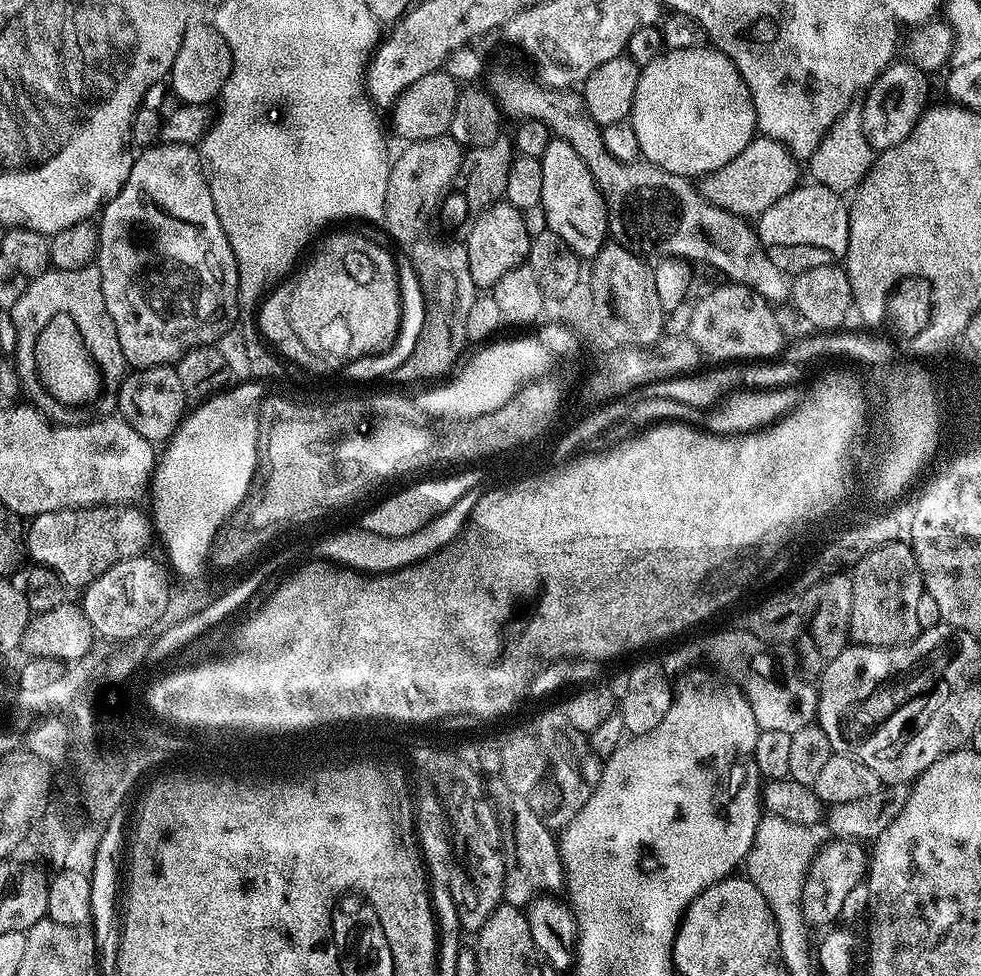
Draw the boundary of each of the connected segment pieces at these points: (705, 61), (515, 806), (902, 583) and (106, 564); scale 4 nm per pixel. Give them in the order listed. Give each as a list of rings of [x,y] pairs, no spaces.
[[[711,46],[690,50],[670,48],[654,58],[650,66],[641,68],[630,122],[634,126],[634,134],[638,134],[641,157],[647,163],[670,170],[670,174],[689,178],[703,178],[728,162],[734,162],[758,132],[754,102],[742,74],[738,74],[734,62],[730,62],[726,54]]]
[[[496,778],[490,784],[490,799],[496,810],[496,818],[500,821],[500,831],[502,833],[502,847],[504,849],[504,869],[506,878],[504,879],[503,903],[509,904],[511,908],[527,909],[533,901],[541,899],[545,894],[556,894],[560,888],[566,884],[566,865],[560,858],[560,846],[553,829],[548,828],[538,814],[530,806],[528,796],[518,794],[506,786],[502,778]]]
[[[897,538],[889,543],[880,545],[879,548],[873,548],[870,554],[866,554],[855,564],[851,569],[850,575],[852,577],[852,593],[854,594],[854,606],[850,610],[850,636],[855,643],[868,644],[871,648],[894,648],[897,644],[906,644],[909,640],[913,640],[913,638],[920,635],[922,629],[918,626],[917,607],[918,598],[922,598],[922,594],[924,593],[924,580],[920,576],[918,562],[912,553],[911,543]]]
[[[105,506],[102,508],[64,508],[60,512],[43,512],[37,516],[31,517],[26,524],[26,556],[27,559],[32,559],[33,565],[41,568],[48,568],[58,576],[61,582],[69,589],[77,588],[83,590],[88,587],[90,582],[94,582],[94,578],[98,578],[106,570],[110,570],[110,566],[118,566],[118,562],[129,560],[135,556],[145,555],[149,551],[148,543],[154,540],[154,525],[147,515],[144,516],[139,512],[139,507],[136,506]]]

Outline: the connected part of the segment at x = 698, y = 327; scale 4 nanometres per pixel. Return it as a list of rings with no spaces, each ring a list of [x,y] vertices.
[[[724,282],[695,307],[687,335],[712,362],[768,362],[786,348],[784,332],[772,311],[773,305],[746,285]]]

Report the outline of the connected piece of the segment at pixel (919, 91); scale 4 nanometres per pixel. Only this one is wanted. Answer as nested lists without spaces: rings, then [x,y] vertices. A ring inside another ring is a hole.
[[[911,62],[900,63],[889,64],[885,72],[862,96],[864,108],[862,107],[860,117],[866,134],[866,142],[870,142],[870,146],[877,153],[898,146],[898,142],[902,142],[902,138],[906,138],[914,130],[914,126],[930,104],[928,101],[929,77]]]

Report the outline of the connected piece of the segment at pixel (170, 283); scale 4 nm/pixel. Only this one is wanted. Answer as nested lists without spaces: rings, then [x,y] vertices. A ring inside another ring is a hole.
[[[157,143],[151,148],[145,148],[133,159],[132,169],[117,194],[107,204],[103,205],[98,216],[98,246],[96,247],[95,267],[100,270],[102,278],[102,294],[106,298],[106,310],[112,320],[114,330],[118,334],[119,345],[125,362],[133,369],[149,368],[159,364],[175,365],[190,350],[203,344],[216,344],[224,332],[234,324],[238,313],[236,304],[239,302],[240,279],[238,278],[238,262],[226,234],[222,230],[222,222],[218,218],[218,210],[214,210],[214,198],[208,185],[206,168],[202,157],[193,145],[172,145]]]

